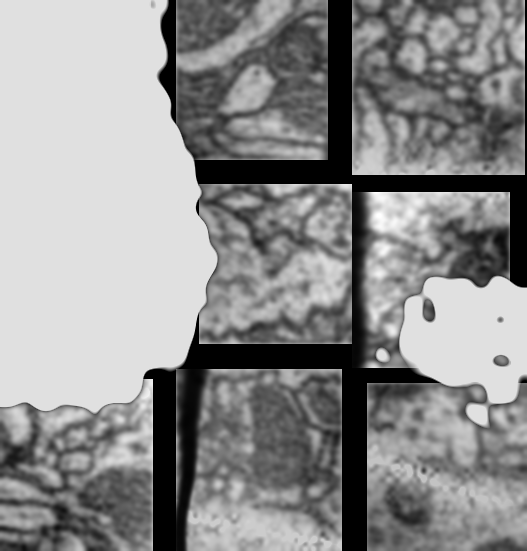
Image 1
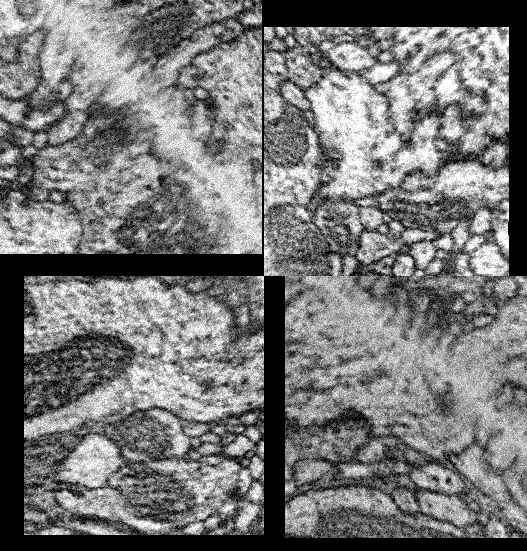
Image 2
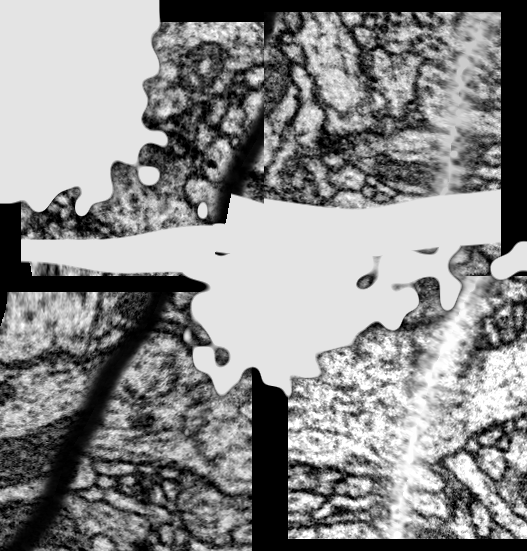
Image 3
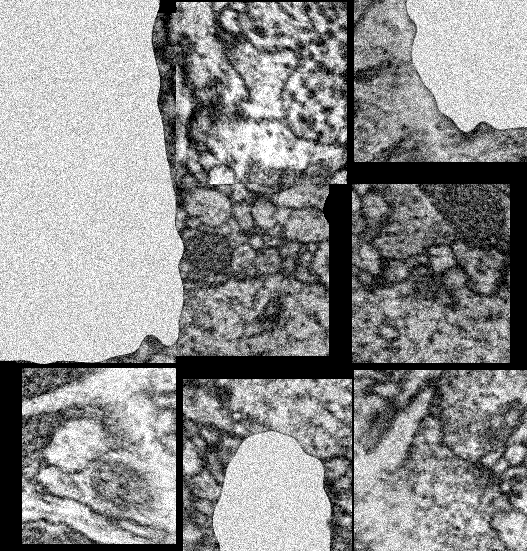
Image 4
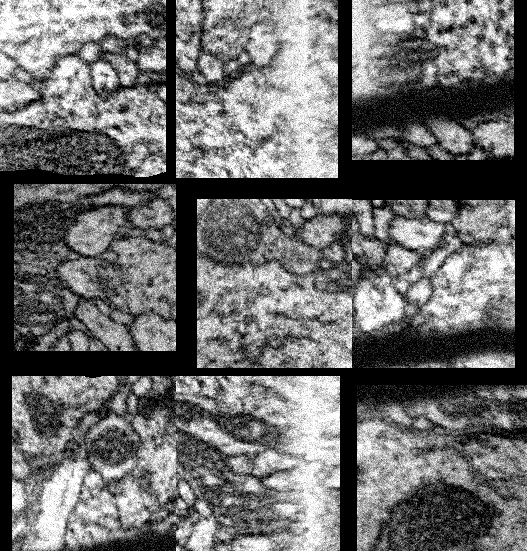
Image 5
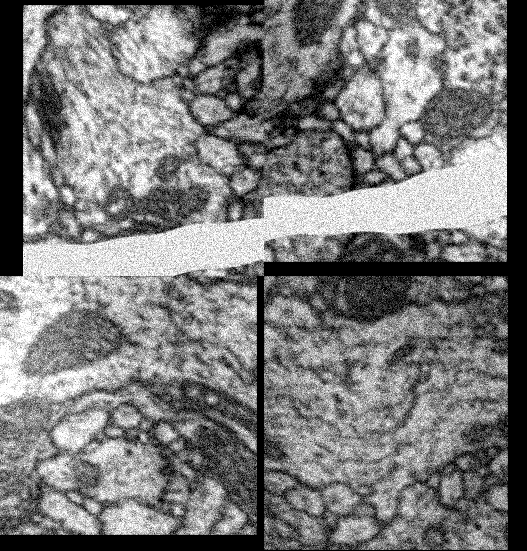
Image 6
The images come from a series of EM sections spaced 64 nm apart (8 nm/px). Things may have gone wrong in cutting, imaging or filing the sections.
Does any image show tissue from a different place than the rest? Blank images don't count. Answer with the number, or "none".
none

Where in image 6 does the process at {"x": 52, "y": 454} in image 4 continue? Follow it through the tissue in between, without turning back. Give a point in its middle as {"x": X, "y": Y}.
{"x": 72, "y": 434}

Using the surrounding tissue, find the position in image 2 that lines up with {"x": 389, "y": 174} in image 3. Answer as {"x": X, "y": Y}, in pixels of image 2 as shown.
{"x": 399, "y": 210}

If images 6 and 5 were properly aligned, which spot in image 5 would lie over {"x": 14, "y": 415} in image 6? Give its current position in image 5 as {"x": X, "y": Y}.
{"x": 26, "y": 214}

